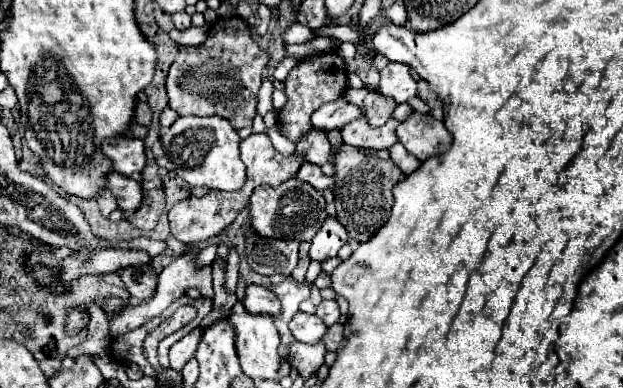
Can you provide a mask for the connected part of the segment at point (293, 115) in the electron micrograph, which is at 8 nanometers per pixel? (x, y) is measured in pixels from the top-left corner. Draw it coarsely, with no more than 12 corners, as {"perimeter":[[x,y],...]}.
{"perimeter":[[338,52],[302,58],[284,82],[278,130],[296,144],[310,114],[346,92]]}

